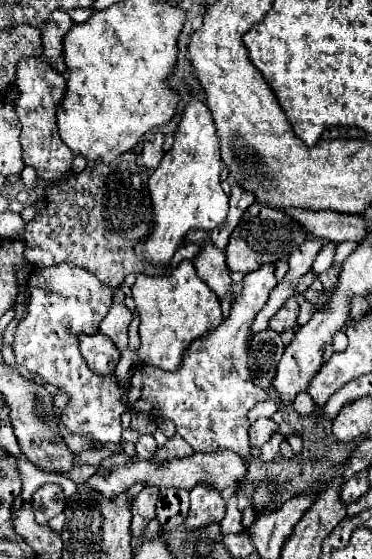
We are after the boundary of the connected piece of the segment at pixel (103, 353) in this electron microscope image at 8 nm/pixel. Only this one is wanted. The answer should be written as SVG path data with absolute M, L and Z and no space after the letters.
M97 332L93 336L79 336L79 346L91 372L99 376L113 374L119 362L119 350L109 342L109 338L105 338L105 334Z

